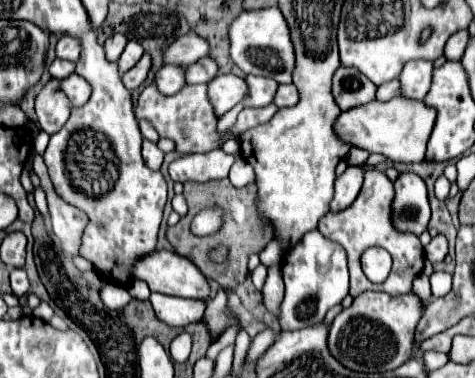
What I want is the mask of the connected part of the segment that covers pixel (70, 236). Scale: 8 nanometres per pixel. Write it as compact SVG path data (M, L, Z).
M42 183L46 195L48 195L48 209L50 209L50 217L52 217L52 229L54 235L58 237L58 241L62 243L62 249L72 255L78 257L80 255L80 243L82 243L82 233L88 225L88 217L84 211L76 209L74 205L64 203L56 191L52 189L52 185Z

